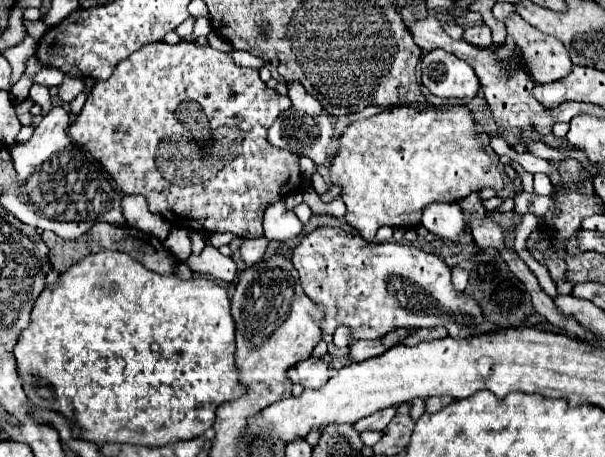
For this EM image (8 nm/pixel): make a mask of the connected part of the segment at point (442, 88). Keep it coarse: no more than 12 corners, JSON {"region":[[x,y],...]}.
{"region":[[432,50],[422,82],[440,98],[474,98],[478,76],[458,56]]}

